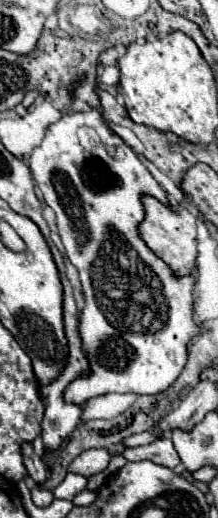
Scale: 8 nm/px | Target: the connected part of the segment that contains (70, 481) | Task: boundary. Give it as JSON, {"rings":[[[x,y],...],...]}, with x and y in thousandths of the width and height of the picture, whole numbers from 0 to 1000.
{"rings":[[[307,915],[298,927],[243,946],[243,954],[252,954],[252,961],[335,965],[335,958],[381,950],[390,942],[399,942],[399,923],[362,919],[362,915]]]}

